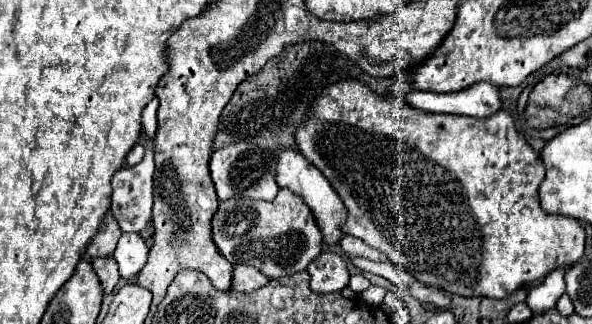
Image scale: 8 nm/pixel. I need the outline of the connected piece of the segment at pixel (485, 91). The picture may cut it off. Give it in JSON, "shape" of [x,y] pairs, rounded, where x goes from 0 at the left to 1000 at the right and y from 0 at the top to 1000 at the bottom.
{"shape":[[[804,256],[770,287],[730,287],[730,281],[693,281],[686,312],[696,336],[720,349],[767,349],[794,361],[828,361],[845,336],[845,275],[831,256]]]}

